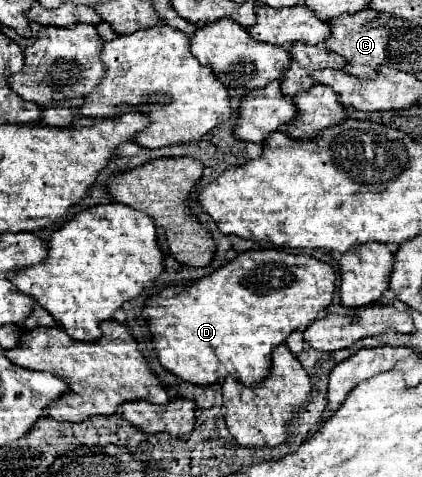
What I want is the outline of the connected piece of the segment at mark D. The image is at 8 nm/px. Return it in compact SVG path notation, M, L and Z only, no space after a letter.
M261 249L261 251L245 251L245 253L239 253L233 261L225 263L221 269L213 271L211 275L205 275L201 279L195 279L195 281L189 281L189 283L175 283L175 285L169 285L165 287L163 291L155 293L153 297L149 297L145 301L145 307L143 307L143 319L149 323L149 329L151 329L151 337L155 341L155 351L157 351L157 357L159 357L159 363L163 365L163 369L167 369L169 373L177 375L179 379L187 381L187 383L193 383L193 385L213 385L217 383L219 379L227 377L227 375L233 375L239 383L243 385L257 385L261 383L261 379L265 379L269 375L269 367L271 367L271 349L281 345L285 341L285 337L289 337L293 331L297 331L299 325L307 325L311 321L315 321L319 317L319 313L331 303L333 299L333 289L335 289L335 273L333 273L333 267L327 265L327 263L321 263L309 255L291 255L291 253L285 253L285 251L277 251L277 249Z

